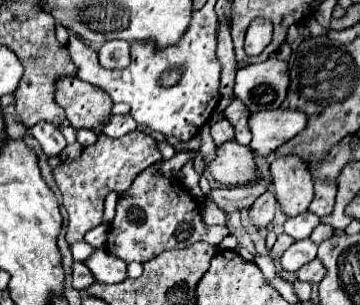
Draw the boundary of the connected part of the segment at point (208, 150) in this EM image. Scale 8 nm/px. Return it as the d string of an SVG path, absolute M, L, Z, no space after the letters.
M208 123L200 129L199 135L202 140L201 153L203 155L204 168L206 168L216 155L216 145L211 137Z

